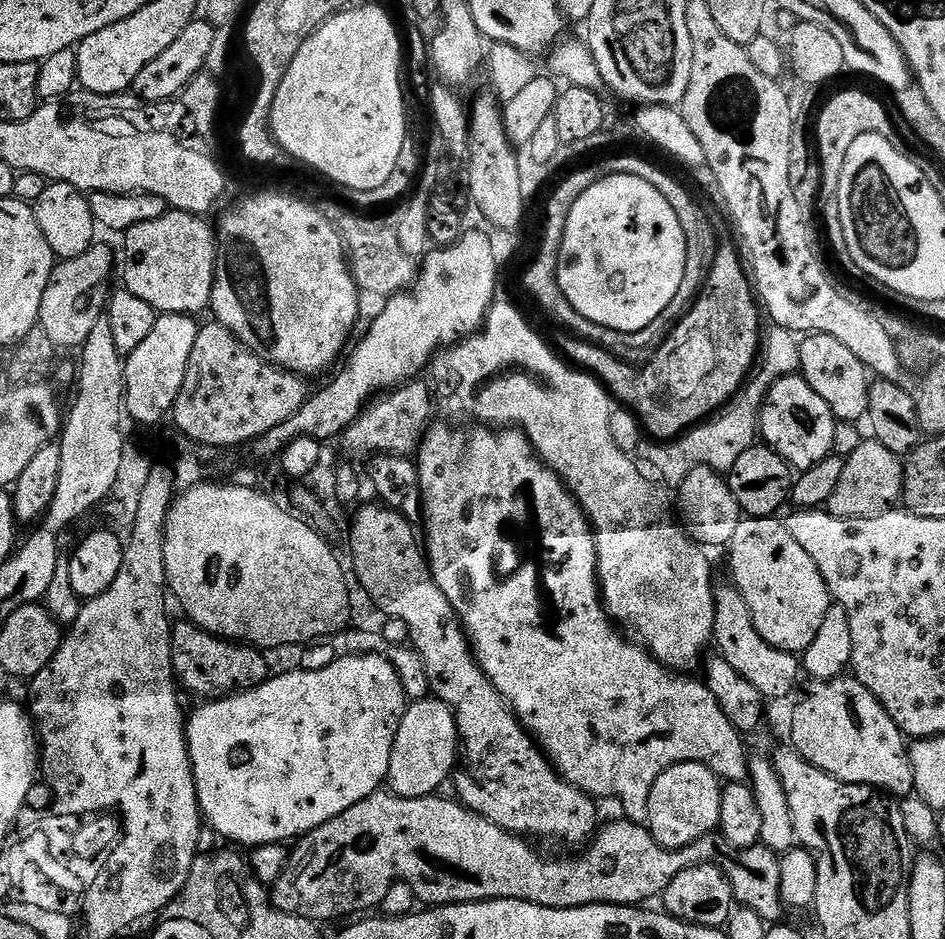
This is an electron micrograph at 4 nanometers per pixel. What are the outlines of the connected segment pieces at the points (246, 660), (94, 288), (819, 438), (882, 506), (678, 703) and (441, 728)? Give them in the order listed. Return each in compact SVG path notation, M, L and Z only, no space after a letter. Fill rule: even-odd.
M191 622L183 623L172 625L172 664L183 687L185 684L190 691L204 696L200 698L220 698L235 693L237 689L247 690L264 683L269 672L259 651L240 642L217 638Z
M99 244L88 248L86 254L78 258L63 261L53 271L52 280L42 298L39 325L45 328L56 346L83 344L109 303L108 279L112 276L112 252L106 245Z
M803 375L783 376L768 391L764 409L760 412L759 435L763 443L787 460L793 469L813 468L818 462L833 455L832 443L837 426L835 414L820 395L805 382Z
M861 442L858 450L844 460L842 478L838 478L838 486L834 486L834 494L828 499L827 511L839 516L842 520L866 520L869 516L879 516L893 507L892 504L904 495L904 465L901 457L896 456L886 446L877 442Z
M441 423L429 427L414 456L417 477L420 479L422 527L424 526L422 536L426 541L426 559L436 584L456 611L471 643L477 664L487 674L489 682L508 701L508 707L516 713L517 720L536 741L540 751L547 756L548 763L560 773L567 784L572 784L579 792L585 792L587 796L599 798L601 801L616 799L618 803L624 804L623 815L634 824L644 824L647 821L648 799L650 792L654 790L654 782L658 782L662 773L675 764L705 764L721 781L747 781L750 776L750 756L744 753L745 737L730 722L730 718L726 718L722 706L718 706L714 694L710 694L707 683L700 681L699 684L696 680L687 680L684 677L687 675L684 674L677 675L680 677L675 680L672 677L675 675L655 656L643 647L629 642L614 627L613 621L604 610L604 601L600 595L594 529L584 509L580 507L580 501L568 491L563 479L540 459L531 440L520 430L500 430L496 432L497 436L492 432L480 432L472 448L468 448L468 440L462 433L455 432L457 429L447 423Z
M439 698L432 700L420 700L417 704L409 703L404 709L404 717L398 726L398 734L394 738L394 750L390 754L390 766L388 767L387 787L392 795L401 796L407 800L430 796L441 791L440 787L453 775L452 767L458 764L458 729L456 716L452 708Z

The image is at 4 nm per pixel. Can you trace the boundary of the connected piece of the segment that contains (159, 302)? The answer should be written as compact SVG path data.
M169 210L163 216L144 222L123 233L128 257L123 271L131 273L135 288L131 292L145 300L157 313L200 314L212 300L212 279L218 268L218 245L213 225L191 212Z

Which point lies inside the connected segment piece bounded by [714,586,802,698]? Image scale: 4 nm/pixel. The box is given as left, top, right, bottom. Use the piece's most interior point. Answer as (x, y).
(773, 673)

